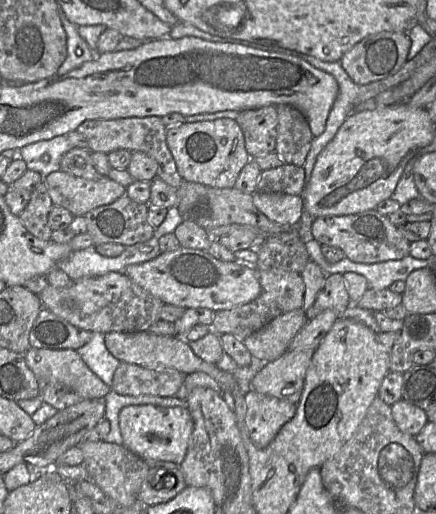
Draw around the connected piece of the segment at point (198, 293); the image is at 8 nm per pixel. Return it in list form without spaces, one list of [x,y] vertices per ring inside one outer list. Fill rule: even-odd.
[[[179,247],[156,258],[128,266],[124,274],[164,304],[187,308],[228,310],[255,300],[261,293],[257,273],[251,267],[224,262],[207,251]]]

